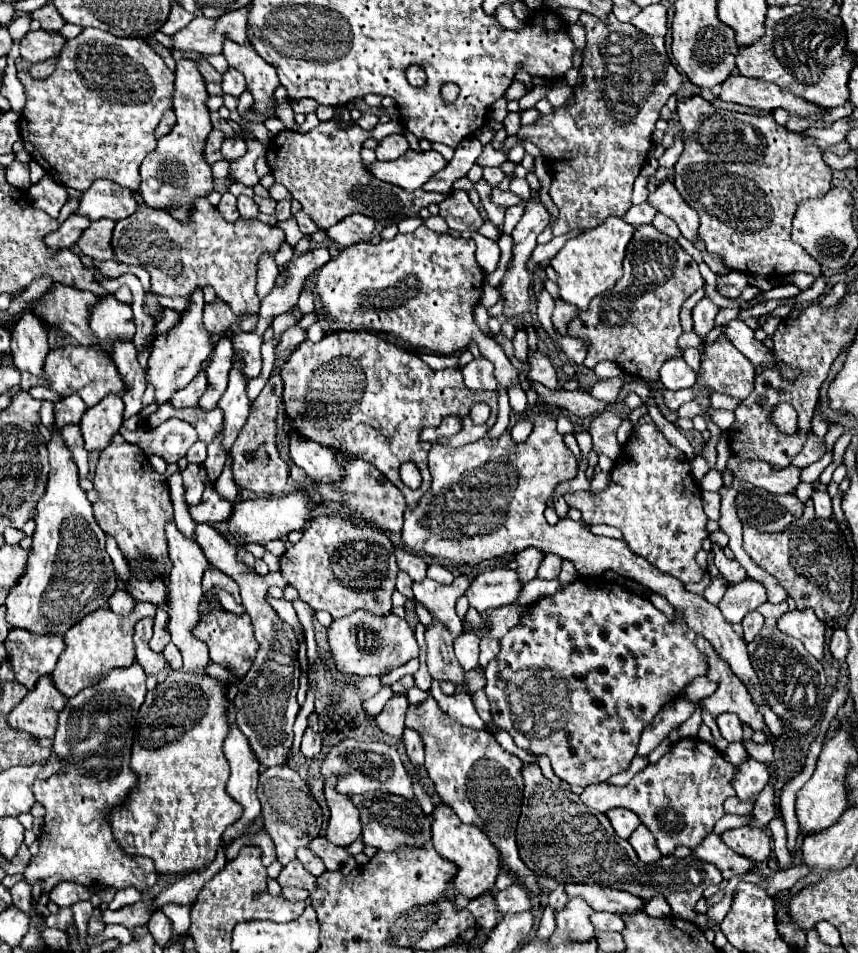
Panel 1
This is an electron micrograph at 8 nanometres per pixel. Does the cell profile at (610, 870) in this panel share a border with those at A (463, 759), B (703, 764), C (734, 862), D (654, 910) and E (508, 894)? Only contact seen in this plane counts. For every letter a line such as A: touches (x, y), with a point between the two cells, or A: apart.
A: touches (517, 825)
B: touches (590, 807)
C: touches (710, 863)
D: touches (664, 899)
E: apart

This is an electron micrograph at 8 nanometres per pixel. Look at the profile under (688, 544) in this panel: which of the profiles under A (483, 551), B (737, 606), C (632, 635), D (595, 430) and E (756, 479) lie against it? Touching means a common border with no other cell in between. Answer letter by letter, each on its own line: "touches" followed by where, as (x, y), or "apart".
A: touches (651, 563)
B: apart
C: apart
D: touches (620, 454)
E: apart

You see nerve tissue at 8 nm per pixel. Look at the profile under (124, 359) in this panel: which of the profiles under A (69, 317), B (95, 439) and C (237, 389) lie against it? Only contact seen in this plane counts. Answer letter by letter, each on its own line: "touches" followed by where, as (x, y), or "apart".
A: apart
B: touches (123, 405)
C: apart

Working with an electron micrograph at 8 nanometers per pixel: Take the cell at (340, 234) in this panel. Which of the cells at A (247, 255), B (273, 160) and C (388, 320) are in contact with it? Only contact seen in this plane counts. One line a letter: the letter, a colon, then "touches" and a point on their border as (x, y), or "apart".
A: apart
B: touches (349, 215)
C: touches (355, 243)

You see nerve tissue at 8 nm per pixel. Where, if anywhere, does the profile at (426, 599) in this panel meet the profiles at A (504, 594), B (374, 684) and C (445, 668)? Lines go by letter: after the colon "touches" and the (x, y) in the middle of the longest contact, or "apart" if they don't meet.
A: touches (467, 585)
B: apart
C: touches (444, 627)

